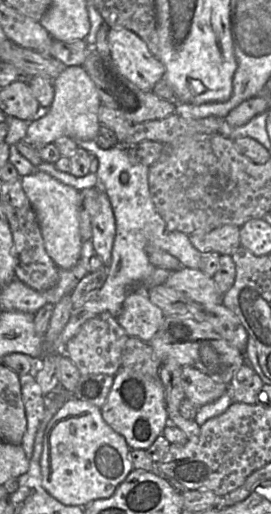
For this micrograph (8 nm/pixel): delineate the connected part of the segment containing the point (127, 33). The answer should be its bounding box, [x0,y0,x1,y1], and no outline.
[108,27,165,91]

